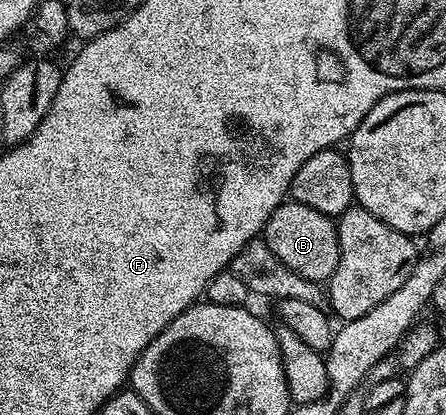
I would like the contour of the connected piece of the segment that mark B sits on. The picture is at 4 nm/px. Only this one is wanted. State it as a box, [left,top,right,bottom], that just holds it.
[263,200,339,283]

